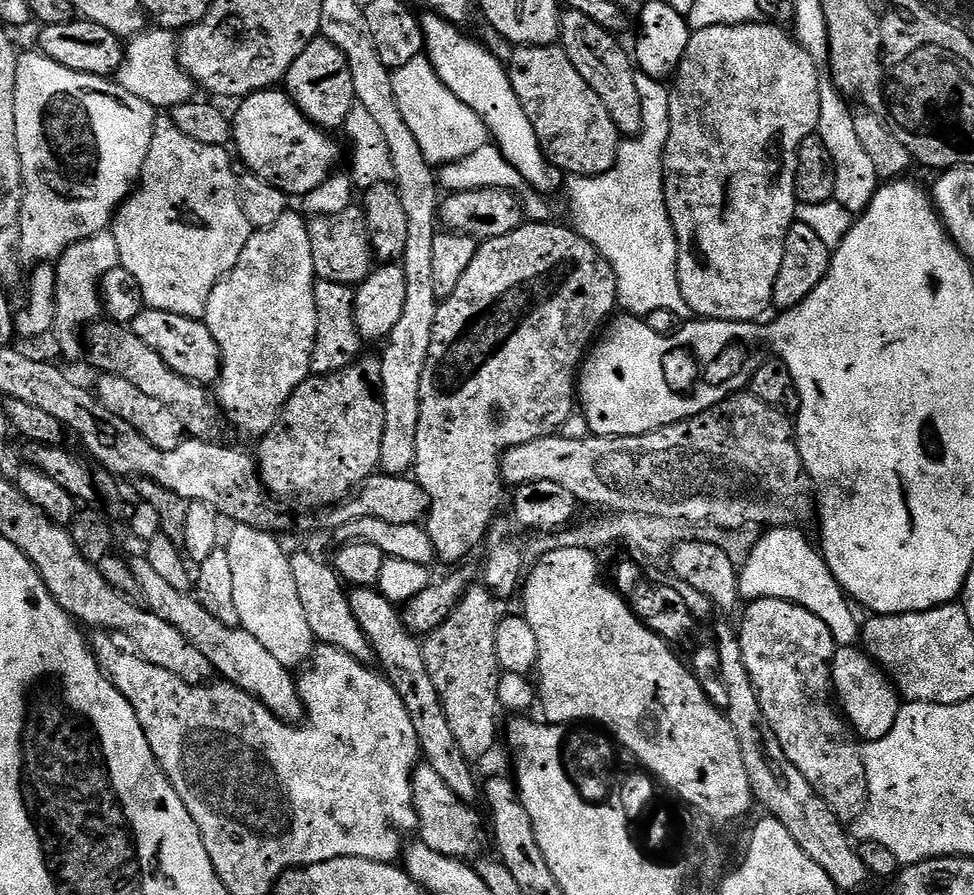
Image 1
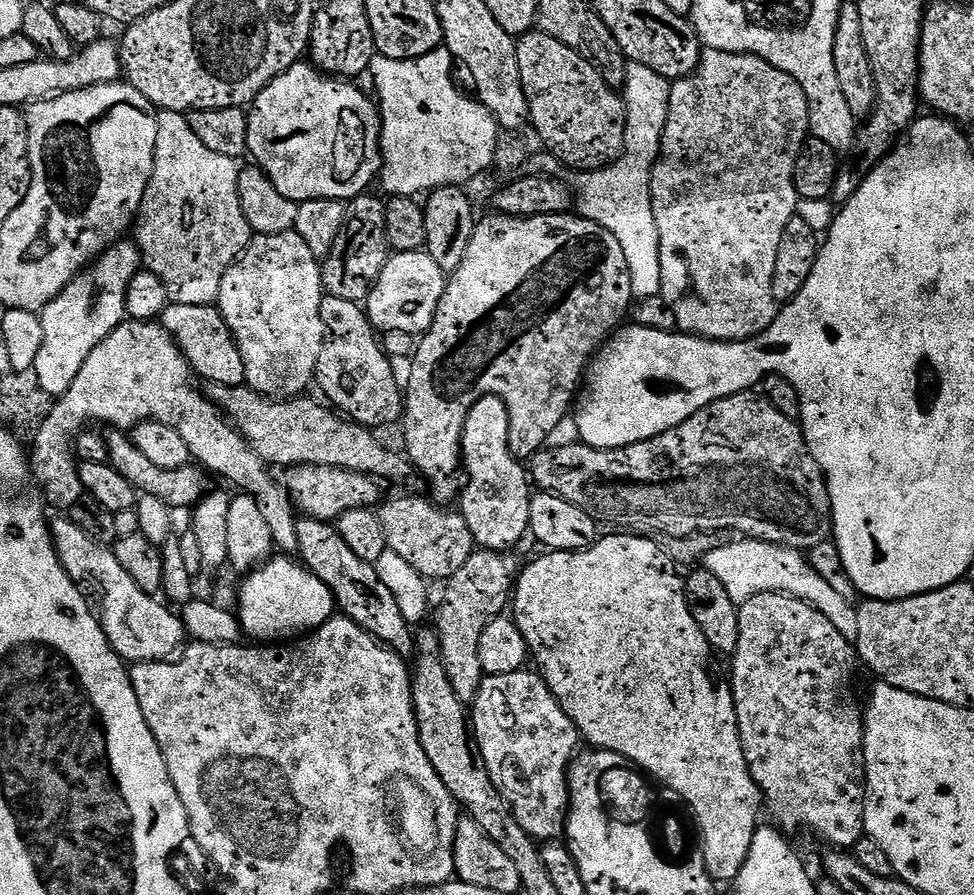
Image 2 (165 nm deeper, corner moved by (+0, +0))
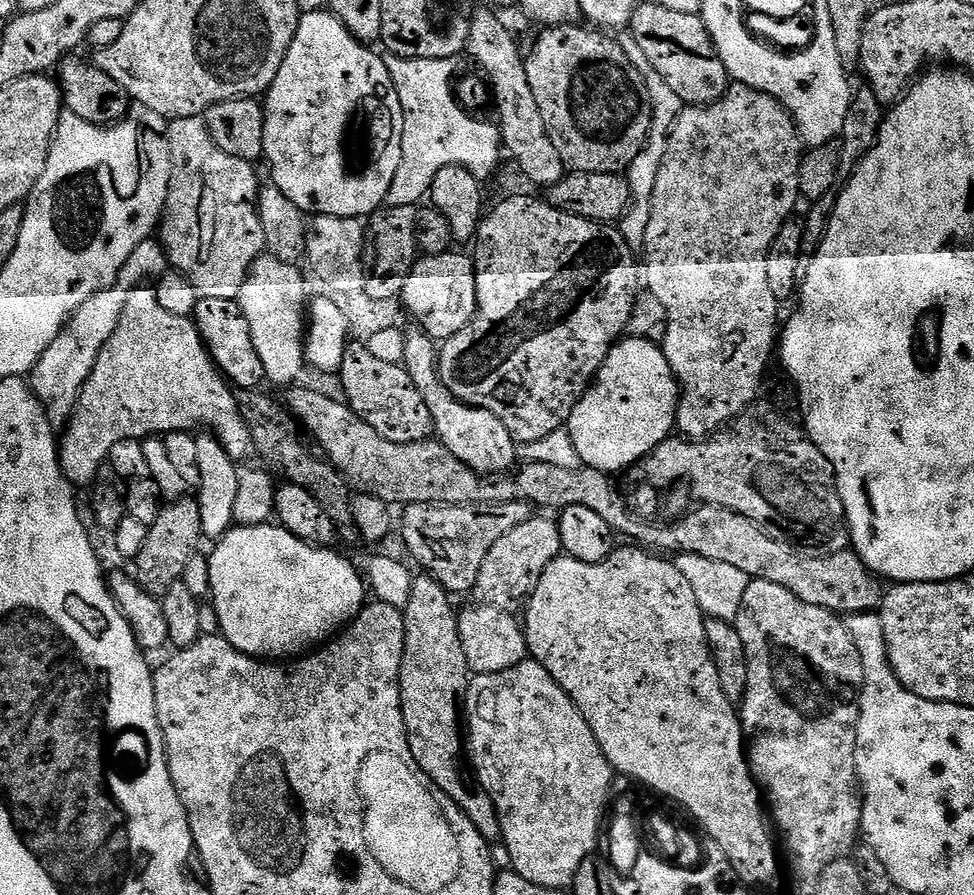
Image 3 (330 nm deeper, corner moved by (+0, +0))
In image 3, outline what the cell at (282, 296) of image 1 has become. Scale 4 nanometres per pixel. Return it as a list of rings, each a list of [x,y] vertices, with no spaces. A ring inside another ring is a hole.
[[[262,254],[250,266],[238,297],[240,309],[246,318],[246,326],[250,326],[250,338],[254,338],[254,348],[258,350],[258,358],[262,358],[265,377],[276,384],[284,384],[283,386],[295,385],[298,374],[301,374],[306,365],[306,309],[310,304],[310,295],[308,296],[308,284],[298,269],[296,264],[282,262],[271,254]]]

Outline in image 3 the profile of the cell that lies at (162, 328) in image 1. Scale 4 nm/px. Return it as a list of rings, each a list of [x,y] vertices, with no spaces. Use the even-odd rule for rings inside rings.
[[[199,297],[194,323],[217,368],[237,389],[259,389],[260,383],[265,383],[262,358],[258,358],[254,338],[250,338],[250,326],[246,326],[246,318],[236,300]]]

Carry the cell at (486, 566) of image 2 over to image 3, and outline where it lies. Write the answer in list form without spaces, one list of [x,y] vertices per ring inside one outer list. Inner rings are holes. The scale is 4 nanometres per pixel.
[[[533,515],[532,519],[522,522],[522,526],[514,526],[510,534],[502,534],[502,538],[494,542],[490,554],[486,554],[486,562],[482,562],[482,571],[478,573],[478,582],[474,589],[475,599],[479,603],[511,609],[512,595],[516,588],[535,588],[546,566],[550,566],[550,562],[561,555],[560,525],[555,519],[547,520],[544,516],[547,515]]]

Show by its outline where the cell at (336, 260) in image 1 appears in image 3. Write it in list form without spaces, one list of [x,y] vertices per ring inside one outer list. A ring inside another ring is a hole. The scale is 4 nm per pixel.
[[[398,206],[379,208],[366,220],[366,268],[370,275],[366,280],[366,292],[376,299],[395,301],[400,293],[400,279],[408,275],[413,264],[418,259],[416,246],[416,213],[413,206]]]

